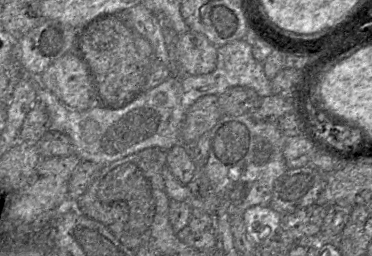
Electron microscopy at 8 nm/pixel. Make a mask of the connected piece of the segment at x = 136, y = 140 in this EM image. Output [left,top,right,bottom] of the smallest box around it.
[33,36,273,165]

